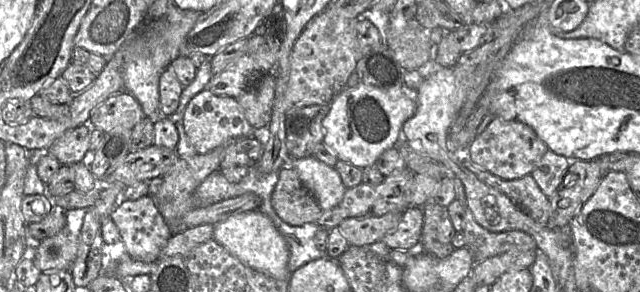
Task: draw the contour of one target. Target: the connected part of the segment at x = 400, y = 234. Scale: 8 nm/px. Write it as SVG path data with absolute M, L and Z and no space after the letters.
M407 207L397 227L387 233L381 241L393 250L416 251L421 246L423 222L422 207Z

